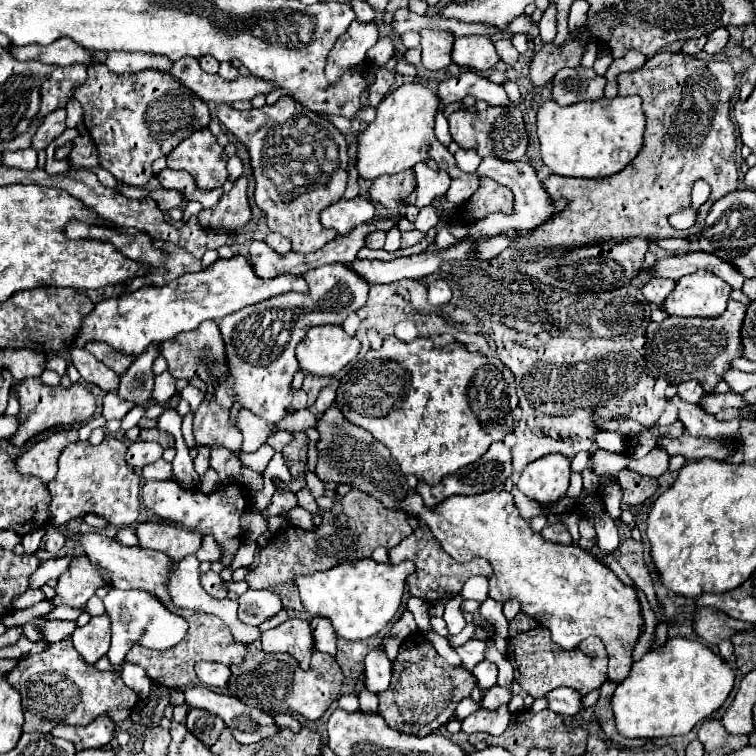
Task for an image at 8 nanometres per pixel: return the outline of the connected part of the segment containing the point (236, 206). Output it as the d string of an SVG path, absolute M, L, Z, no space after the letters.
M241 176L233 182L233 188L221 196L221 200L209 208L199 212L199 222L205 228L231 228L231 232L241 230L251 218L251 206L247 200L249 180Z

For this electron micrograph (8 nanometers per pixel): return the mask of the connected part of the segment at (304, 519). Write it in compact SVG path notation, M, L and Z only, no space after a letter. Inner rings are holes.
M295 506L295 508L291 508L291 510L287 512L287 520L289 520L289 524L299 526L299 528L307 528L307 530L313 528L311 512L307 512L307 510L299 508L299 506Z

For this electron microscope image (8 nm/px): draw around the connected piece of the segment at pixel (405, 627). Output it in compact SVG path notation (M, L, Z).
M403 612L401 620L397 620L397 622L393 624L393 628L391 628L389 634L397 636L399 640L405 640L405 638L409 638L409 636L415 634L415 632L417 632L417 624L415 624L415 620L413 620L413 614L411 614L411 612Z

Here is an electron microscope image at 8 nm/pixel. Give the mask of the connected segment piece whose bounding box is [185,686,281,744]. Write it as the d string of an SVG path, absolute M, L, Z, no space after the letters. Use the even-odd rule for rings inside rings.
M193 686L185 690L185 702L191 708L201 708L221 716L227 728L233 732L235 740L241 744L253 744L275 736L281 726L275 722L273 714L257 708L249 708L243 702L227 694L211 692L205 686Z

